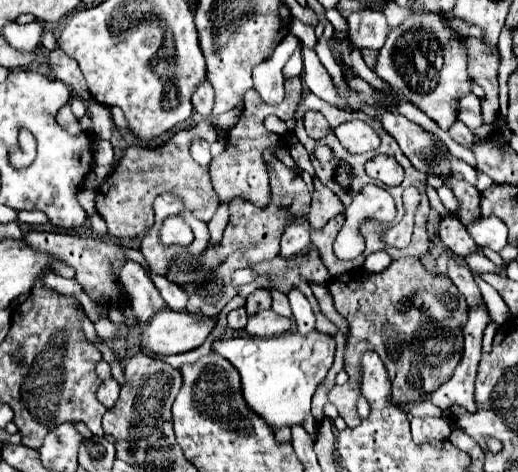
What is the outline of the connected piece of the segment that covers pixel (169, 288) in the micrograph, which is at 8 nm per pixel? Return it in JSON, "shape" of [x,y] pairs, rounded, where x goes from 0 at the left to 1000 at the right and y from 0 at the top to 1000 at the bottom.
{"shape":[[[292,581],[292,593],[299,597],[303,614],[311,619],[315,636],[322,640],[326,653],[334,653],[334,657],[357,657],[361,636],[365,636],[365,623],[357,619],[353,606],[338,602],[338,597],[326,597],[326,593],[315,589],[315,585],[295,585],[295,581]]]}

